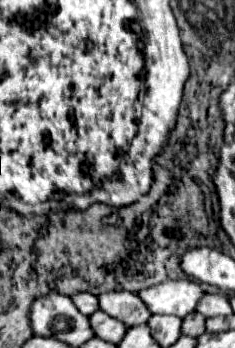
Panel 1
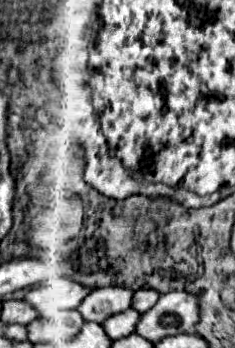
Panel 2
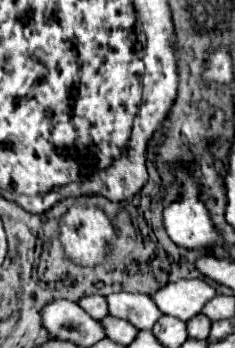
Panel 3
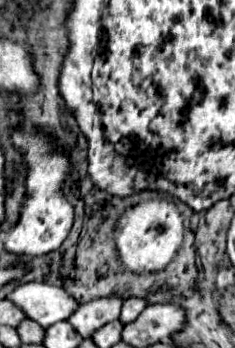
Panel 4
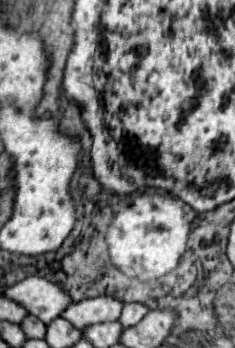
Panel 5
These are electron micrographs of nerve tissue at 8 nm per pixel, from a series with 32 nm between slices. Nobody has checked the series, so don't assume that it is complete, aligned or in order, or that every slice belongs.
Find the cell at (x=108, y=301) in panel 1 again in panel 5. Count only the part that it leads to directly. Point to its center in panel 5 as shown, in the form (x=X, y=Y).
(x=99, y=310)

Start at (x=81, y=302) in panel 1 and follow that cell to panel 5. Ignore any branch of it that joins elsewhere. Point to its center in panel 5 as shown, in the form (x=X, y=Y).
(x=134, y=313)

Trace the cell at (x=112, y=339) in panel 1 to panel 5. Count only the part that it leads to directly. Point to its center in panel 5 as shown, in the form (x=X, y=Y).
(x=103, y=336)

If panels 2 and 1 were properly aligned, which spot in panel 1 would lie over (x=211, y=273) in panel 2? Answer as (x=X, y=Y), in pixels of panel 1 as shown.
(x=23, y=278)

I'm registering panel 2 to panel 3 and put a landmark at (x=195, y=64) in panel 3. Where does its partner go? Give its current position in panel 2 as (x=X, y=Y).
(x=40, y=69)

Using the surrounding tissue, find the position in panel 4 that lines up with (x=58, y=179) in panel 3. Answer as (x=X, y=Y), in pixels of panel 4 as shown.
(x=178, y=179)

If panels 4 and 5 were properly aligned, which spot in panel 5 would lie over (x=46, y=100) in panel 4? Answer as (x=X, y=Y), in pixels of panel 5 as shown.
(x=47, y=100)

